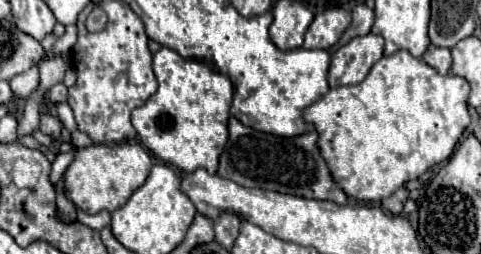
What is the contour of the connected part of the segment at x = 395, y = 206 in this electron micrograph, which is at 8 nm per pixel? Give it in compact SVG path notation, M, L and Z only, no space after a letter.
M405 187L397 189L391 197L385 197L385 199L383 199L383 209L387 209L389 213L399 215L399 213L403 211L403 203L407 201L407 195L409 195L409 191L407 191Z

